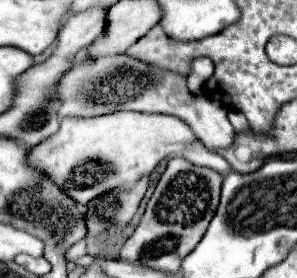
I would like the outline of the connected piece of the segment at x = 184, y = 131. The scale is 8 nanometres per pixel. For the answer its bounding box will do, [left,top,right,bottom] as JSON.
[25,112,193,204]

